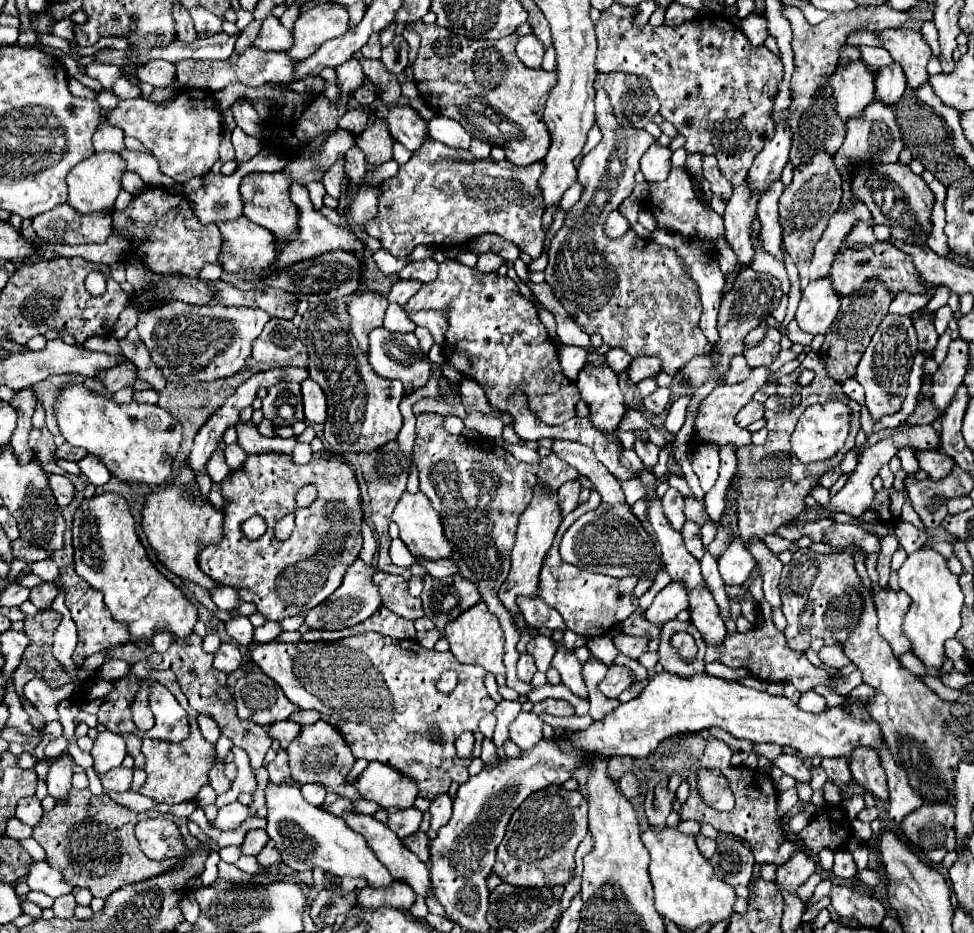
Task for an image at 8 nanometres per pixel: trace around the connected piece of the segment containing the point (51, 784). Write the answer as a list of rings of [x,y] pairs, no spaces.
[[[61,755],[51,767],[47,775],[47,787],[49,795],[55,801],[67,801],[69,791],[71,791],[71,775],[73,775],[73,759],[69,755]]]

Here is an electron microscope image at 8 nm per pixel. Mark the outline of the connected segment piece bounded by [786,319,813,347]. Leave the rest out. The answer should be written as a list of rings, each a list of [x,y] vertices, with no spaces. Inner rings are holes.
[[[793,319],[786,327],[787,329],[787,337],[793,341],[793,343],[801,343],[801,345],[809,345],[811,343],[811,335],[807,335],[805,331],[801,331],[799,325],[795,319]]]

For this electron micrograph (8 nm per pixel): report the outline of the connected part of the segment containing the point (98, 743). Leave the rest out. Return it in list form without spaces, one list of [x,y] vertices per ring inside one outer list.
[[[111,731],[99,733],[97,739],[95,739],[91,755],[95,759],[95,771],[99,775],[107,773],[109,769],[121,767],[121,761],[127,755],[123,735],[117,735],[117,733],[111,733]]]

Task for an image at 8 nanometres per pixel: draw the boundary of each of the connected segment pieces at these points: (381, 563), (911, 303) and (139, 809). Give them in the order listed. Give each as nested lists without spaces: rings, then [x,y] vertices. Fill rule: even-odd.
[[[381,543],[379,545],[379,553],[377,553],[377,569],[395,575],[401,575],[406,581],[411,579],[412,574],[408,568],[397,567],[391,563],[389,559],[389,543]]]
[[[933,287],[931,291],[927,291],[927,293],[899,291],[899,293],[893,297],[889,311],[891,311],[891,313],[909,315],[909,313],[913,313],[913,311],[917,311],[917,309],[923,309],[923,307],[929,303],[929,299],[933,297],[933,293],[935,293],[935,287]]]
[[[104,790],[104,793],[109,795],[113,801],[117,801],[119,805],[123,805],[129,811],[135,811],[135,813],[143,813],[143,811],[149,811],[151,807],[155,807],[155,801],[153,799],[143,797],[139,793],[133,793],[133,791],[127,791],[127,793],[111,793],[111,791]]]

